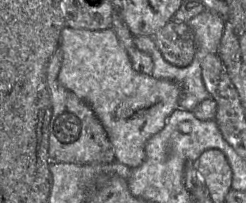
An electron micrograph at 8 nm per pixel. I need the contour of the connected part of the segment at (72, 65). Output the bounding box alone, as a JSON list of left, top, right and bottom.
[58,26,182,168]

